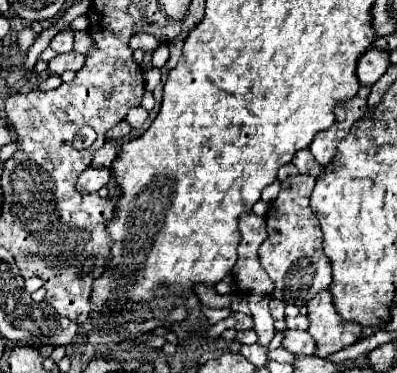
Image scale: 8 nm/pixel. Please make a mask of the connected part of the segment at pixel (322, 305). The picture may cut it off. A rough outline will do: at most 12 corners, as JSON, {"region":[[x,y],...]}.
{"region":[[330,291],[308,303],[316,355],[328,357],[360,339],[360,325],[338,317]]}

